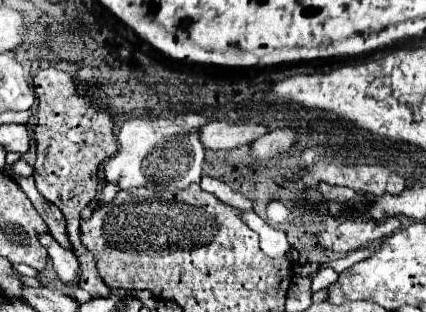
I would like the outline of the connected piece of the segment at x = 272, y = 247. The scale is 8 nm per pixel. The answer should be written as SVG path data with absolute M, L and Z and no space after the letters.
M241 212L243 220L253 226L253 230L261 238L261 250L269 256L283 256L289 250L289 242L281 230L271 228L263 218L259 218L255 212Z

